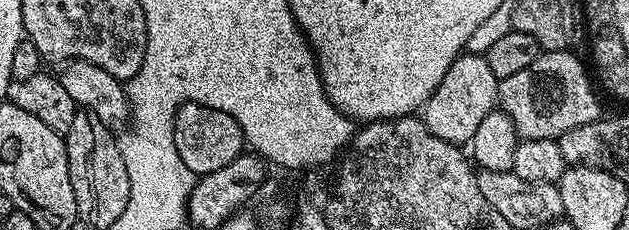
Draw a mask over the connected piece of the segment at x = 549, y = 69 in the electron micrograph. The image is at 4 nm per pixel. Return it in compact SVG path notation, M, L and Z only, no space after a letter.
M571 49L566 51L543 51L525 69L518 70L511 77L499 80L498 106L513 121L515 134L519 136L520 140L553 139L557 141L562 135L569 133L569 129L600 118L599 99L595 96L596 84L593 79L593 84L591 84L591 79L587 76L588 64L586 62L583 64L573 52L574 50Z

